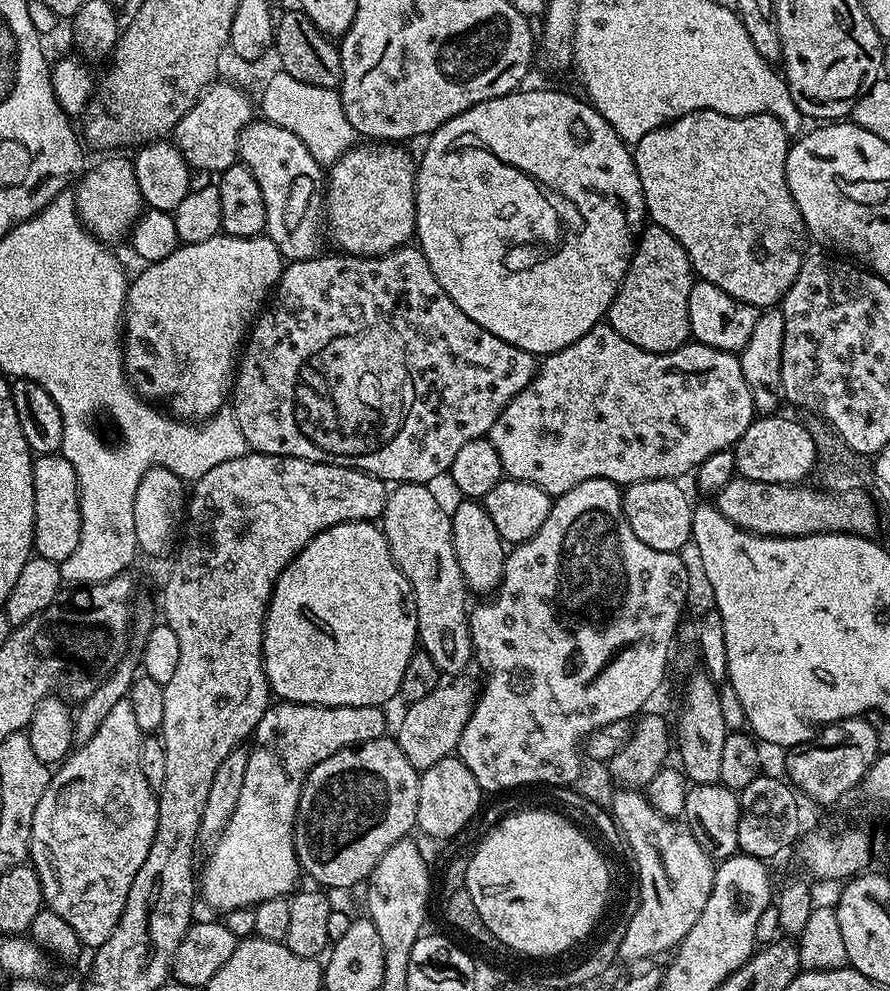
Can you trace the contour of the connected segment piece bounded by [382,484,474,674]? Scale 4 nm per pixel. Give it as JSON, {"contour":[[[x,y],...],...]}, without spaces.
{"contour":[[[396,484],[389,491],[388,501],[382,517],[382,531],[390,546],[390,554],[402,570],[402,574],[410,582],[412,593],[416,599],[416,631],[419,647],[430,658],[434,658],[434,666],[442,674],[460,674],[473,659],[472,636],[468,632],[470,615],[470,593],[464,582],[464,575],[458,566],[458,558],[454,558],[454,542],[452,541],[452,517],[449,509],[440,505],[433,489],[426,484]]]}

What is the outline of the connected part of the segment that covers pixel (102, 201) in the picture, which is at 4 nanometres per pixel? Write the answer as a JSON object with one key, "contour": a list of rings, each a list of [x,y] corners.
{"contour":[[[118,154],[111,156],[114,157],[93,165],[74,190],[80,223],[102,242],[113,242],[125,235],[138,220],[144,204],[133,161]]]}

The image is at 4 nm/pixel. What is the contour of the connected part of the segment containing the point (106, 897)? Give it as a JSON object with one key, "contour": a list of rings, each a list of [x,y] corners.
{"contour":[[[125,698],[106,714],[102,726],[98,726],[98,734],[79,745],[52,772],[52,780],[34,809],[34,822],[30,826],[28,854],[42,882],[45,905],[71,926],[81,945],[89,944],[92,950],[114,934],[114,926],[118,926],[118,918],[126,906],[126,894],[130,894],[130,882],[134,882],[134,874],[146,862],[158,826],[158,796],[146,782],[138,763],[141,739],[136,711],[131,699]]]}

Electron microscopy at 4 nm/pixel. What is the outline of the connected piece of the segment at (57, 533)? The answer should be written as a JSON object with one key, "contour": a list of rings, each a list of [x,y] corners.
{"contour":[[[63,454],[37,455],[32,461],[32,477],[34,478],[32,547],[35,555],[61,564],[63,560],[70,558],[70,554],[74,554],[74,546],[78,546],[78,538],[82,534],[80,483],[74,474],[74,466],[70,466],[70,462]]]}

